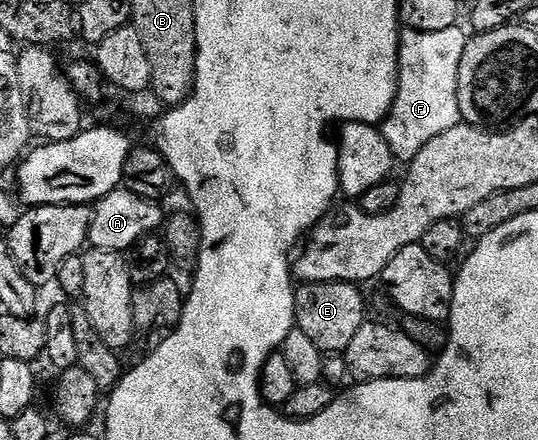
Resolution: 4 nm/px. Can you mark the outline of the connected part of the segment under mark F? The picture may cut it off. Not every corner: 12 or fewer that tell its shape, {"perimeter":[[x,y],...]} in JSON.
{"perimeter":[[401,30],[397,95],[379,129],[408,164],[462,125],[467,34]]}

